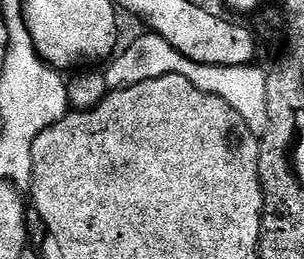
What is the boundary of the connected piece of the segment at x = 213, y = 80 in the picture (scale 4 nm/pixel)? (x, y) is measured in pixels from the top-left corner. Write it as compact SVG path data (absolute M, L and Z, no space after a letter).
M145 32L142 38L135 39L125 51L123 50L103 70L105 82L110 90L131 88L135 84L143 84L143 80L148 78L178 74L191 80L195 88L211 96L219 96L219 100L231 104L231 108L235 108L235 112L243 116L243 124L247 124L247 128L251 128L253 134L264 135L267 128L267 74L264 69L260 70L259 65L215 67L195 63L177 52L167 40L152 32Z

